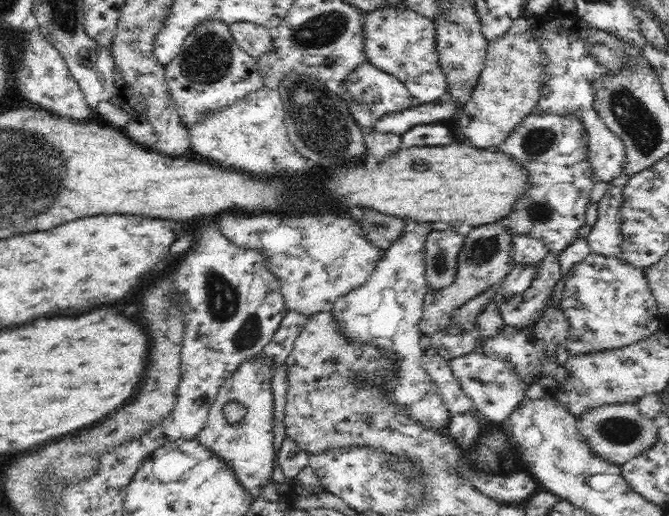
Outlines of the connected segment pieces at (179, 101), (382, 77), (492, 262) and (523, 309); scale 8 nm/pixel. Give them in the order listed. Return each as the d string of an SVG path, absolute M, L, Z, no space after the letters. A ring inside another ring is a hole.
M204 20L186 36L181 51L165 66L165 79L169 95L175 101L175 110L188 129L192 129L201 120L201 116L216 113L265 86L264 77L256 66L256 59L238 46L230 32L230 25L222 20Z
M368 60L352 70L343 82L350 97L364 103L376 120L420 103L398 77L376 68Z
M497 222L473 227L465 236L462 250L458 254L454 282L442 290L434 290L428 285L424 296L423 316L419 324L422 335L431 337L435 332L440 331L442 316L452 316L464 303L505 278L512 268L510 248L513 235L506 226L499 225Z
M548 253L538 264L532 284L521 293L499 302L500 314L508 328L528 330L539 319L554 285L562 278L559 256Z

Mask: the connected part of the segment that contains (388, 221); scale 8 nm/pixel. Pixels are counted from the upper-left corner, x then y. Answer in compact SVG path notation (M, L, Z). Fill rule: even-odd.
M364 210L364 218L360 220L364 236L368 242L386 250L404 232L404 220L386 216L376 210Z

